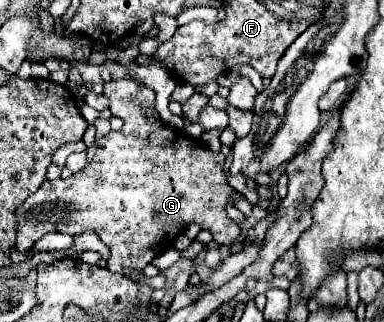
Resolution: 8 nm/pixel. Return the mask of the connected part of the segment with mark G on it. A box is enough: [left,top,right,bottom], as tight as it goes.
[18,77,240,273]

